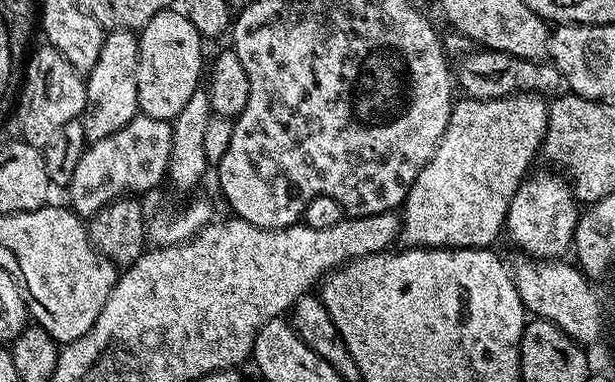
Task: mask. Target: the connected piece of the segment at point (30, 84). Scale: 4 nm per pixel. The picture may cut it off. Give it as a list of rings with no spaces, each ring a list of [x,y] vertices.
[[[42,44],[36,50],[29,55],[26,64],[24,81],[20,87],[22,99],[16,104],[16,111],[21,117],[21,141],[45,148],[52,136],[56,136],[56,132],[68,124],[68,120],[82,117],[86,103],[86,78],[76,68],[72,68],[64,56],[60,56],[55,46]]]

